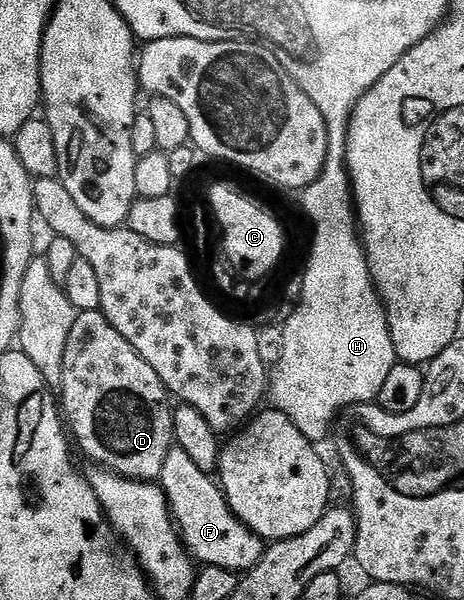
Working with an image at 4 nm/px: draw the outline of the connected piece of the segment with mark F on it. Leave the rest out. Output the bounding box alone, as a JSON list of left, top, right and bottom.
[157,446,266,574]

